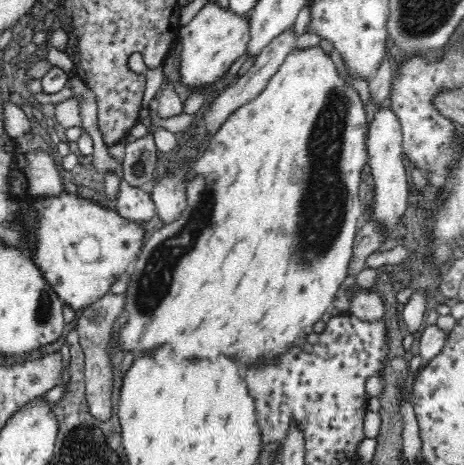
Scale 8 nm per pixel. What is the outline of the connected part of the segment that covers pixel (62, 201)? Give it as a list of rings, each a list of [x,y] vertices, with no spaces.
[[[64,187],[58,195],[36,195],[36,196],[26,196],[22,198],[28,198],[30,202],[38,196],[48,196],[48,207],[44,207],[44,247],[40,247],[40,263],[44,263],[44,277],[45,281],[51,285],[52,290],[59,296],[59,299],[64,305],[69,306],[75,312],[78,310],[86,309],[92,303],[96,303],[105,297],[108,293],[111,293],[111,287],[119,281],[119,278],[125,273],[128,273],[132,263],[141,254],[141,247],[144,241],[147,239],[147,232],[145,232],[146,225],[136,223],[131,219],[126,219],[122,217],[114,208],[109,208],[99,204],[91,199],[85,198],[80,194],[73,194],[68,192]]]

